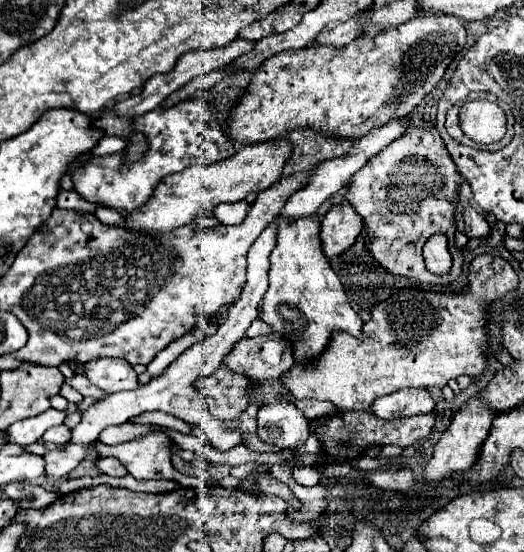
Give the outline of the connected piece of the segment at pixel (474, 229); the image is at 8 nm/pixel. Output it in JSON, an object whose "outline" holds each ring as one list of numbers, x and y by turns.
{"outline":[[471,206,465,208,463,222,465,222,465,234,469,238,487,238,489,232,491,232,489,224,485,222,485,218,481,214,477,214,477,210,473,210]]}

